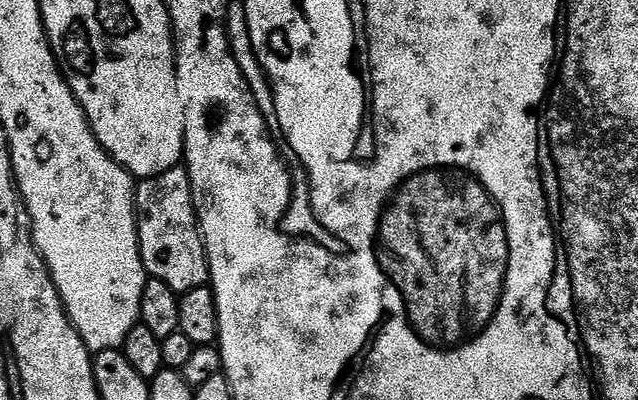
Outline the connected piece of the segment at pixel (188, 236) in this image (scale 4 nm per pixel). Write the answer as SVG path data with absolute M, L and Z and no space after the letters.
M185 166L173 167L137 184L136 218L138 248L149 278L159 279L177 293L207 286L210 266L206 264L206 246L198 230L198 217L194 214L194 198Z

